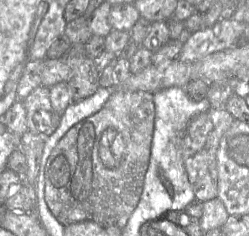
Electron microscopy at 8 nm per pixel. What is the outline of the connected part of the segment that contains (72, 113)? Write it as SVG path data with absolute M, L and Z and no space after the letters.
M100 87L94 95L79 102L72 102L61 115L57 129L45 138L41 162L47 162L57 143L71 127L97 113L104 106L111 92L109 88Z

